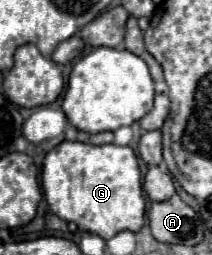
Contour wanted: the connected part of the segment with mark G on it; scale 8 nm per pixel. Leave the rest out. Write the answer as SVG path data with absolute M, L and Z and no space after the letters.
M62 141L44 157L42 187L50 209L80 229L112 239L120 231L140 231L144 225L142 177L134 151L120 145L90 145Z

